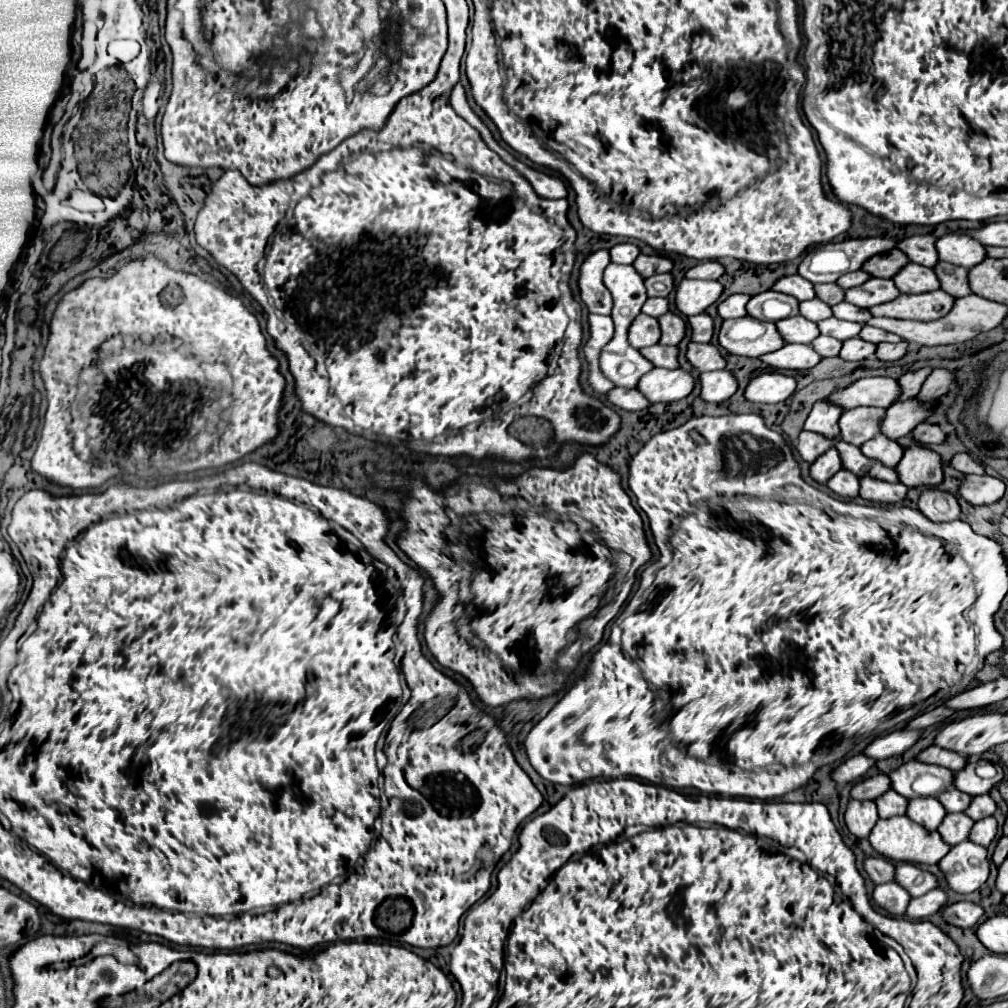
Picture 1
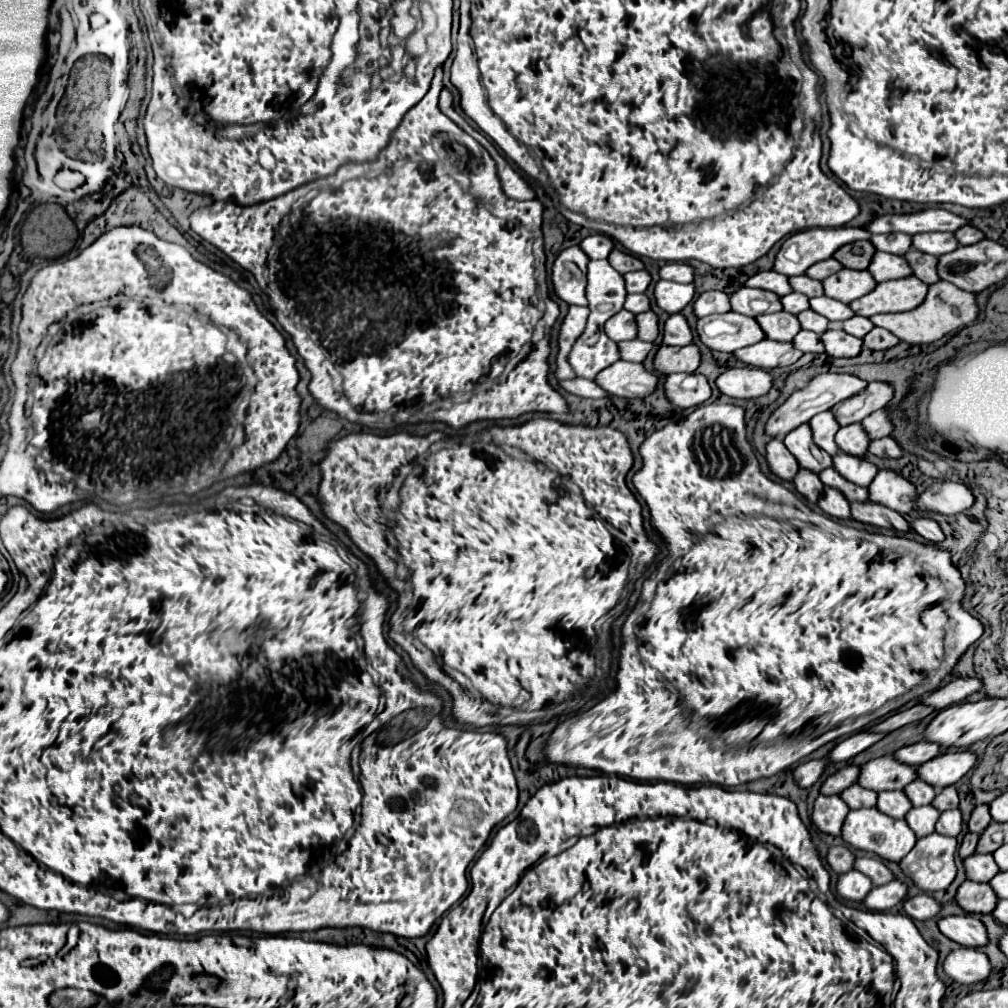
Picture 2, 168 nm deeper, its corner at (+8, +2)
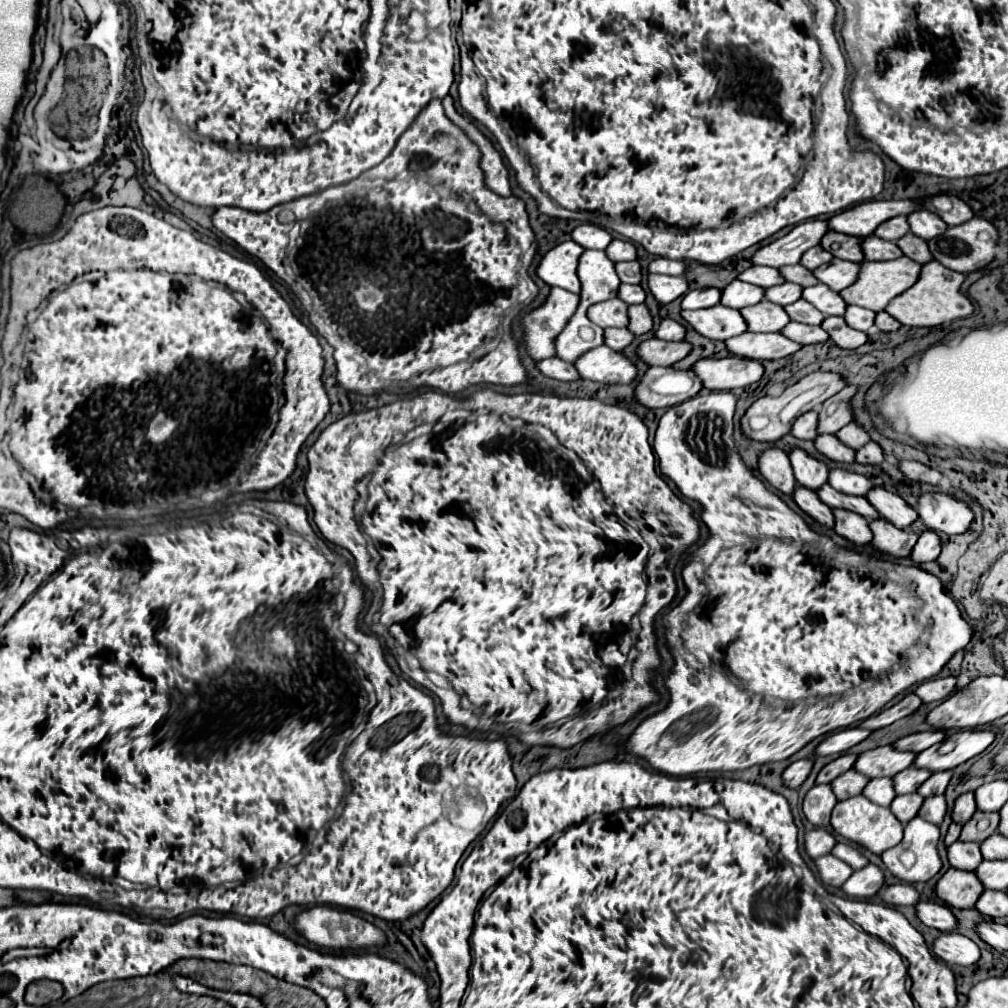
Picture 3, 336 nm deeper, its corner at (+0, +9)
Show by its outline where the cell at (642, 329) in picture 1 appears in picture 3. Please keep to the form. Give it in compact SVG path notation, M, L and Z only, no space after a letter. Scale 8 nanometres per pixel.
M610 299L590 307L590 321L608 329L608 327L628 327L628 305L622 299Z

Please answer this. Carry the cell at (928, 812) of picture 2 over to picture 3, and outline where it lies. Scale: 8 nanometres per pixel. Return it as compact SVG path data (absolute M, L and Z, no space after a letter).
M914 793L914 795L898 795L898 799L894 799L894 803L890 805L890 809L894 809L894 815L906 825L908 821L912 821L920 807L924 803L924 797Z

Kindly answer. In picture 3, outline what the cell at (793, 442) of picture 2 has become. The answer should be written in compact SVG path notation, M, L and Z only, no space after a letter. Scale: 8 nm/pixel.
M796 447L790 451L790 461L792 461L796 481L802 483L804 487L816 491L818 487L822 487L822 483L828 481L828 465L824 459L816 459L804 449Z

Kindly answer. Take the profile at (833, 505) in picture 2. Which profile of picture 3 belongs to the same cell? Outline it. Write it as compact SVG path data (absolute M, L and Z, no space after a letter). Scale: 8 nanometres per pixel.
M832 509L834 515L834 529L838 535L848 539L854 547L864 547L872 541L872 531L868 529L868 521L848 509Z

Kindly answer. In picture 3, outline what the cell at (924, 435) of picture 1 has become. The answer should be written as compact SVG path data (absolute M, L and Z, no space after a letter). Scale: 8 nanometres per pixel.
M870 441L866 443L864 447L860 447L856 451L856 461L858 463L870 463L870 465L876 465L876 463L882 463L884 461L884 449L880 447L880 443L876 441Z

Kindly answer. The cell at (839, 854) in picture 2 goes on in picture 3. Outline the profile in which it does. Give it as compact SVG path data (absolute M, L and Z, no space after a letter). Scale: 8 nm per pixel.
M814 829L814 831L806 833L806 853L812 859L830 855L832 849L836 847L836 843L838 843L836 837L832 833L828 833L826 829Z

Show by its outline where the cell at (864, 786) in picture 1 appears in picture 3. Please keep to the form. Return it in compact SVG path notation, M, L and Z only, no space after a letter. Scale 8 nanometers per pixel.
M852 753L840 755L838 759L830 761L830 763L820 771L820 775L818 775L816 783L832 783L838 775L842 775L842 773L850 771L850 769L854 767L854 761L856 761L856 755L852 755Z

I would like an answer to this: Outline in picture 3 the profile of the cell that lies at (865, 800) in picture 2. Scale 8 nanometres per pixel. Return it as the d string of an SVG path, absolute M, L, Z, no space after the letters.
M852 769L852 771L846 771L844 775L840 775L838 779L834 779L834 783L830 783L830 785L836 791L836 797L840 801L844 801L844 799L850 799L854 795L862 795L866 781L870 781L870 779L866 779L866 775Z

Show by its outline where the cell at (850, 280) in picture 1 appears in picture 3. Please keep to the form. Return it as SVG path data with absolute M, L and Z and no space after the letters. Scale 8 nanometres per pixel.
M812 247L810 251L806 251L806 255L802 255L800 263L802 263L806 269L814 271L814 269L818 269L822 263L828 263L830 259L832 259L832 255L830 255L828 251L824 251L822 247Z

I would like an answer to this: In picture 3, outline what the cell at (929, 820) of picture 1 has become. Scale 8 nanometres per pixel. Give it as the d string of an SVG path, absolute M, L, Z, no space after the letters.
M870 779L870 783L866 785L866 791L864 791L864 797L868 797L876 805L890 807L890 803L896 797L894 781L892 779Z

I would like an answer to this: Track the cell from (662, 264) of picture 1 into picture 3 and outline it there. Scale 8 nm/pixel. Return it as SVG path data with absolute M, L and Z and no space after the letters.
M614 239L610 243L610 247L606 249L606 255L618 263L618 261L634 261L638 255L636 255L636 247L628 241L620 241L620 239Z

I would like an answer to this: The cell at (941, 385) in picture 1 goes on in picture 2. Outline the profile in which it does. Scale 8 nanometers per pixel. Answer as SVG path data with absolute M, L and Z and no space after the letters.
M876 410L874 414L866 416L860 424L862 424L862 428L866 428L866 436L870 440L888 436L890 430L892 430L892 424L890 424L890 420L888 420L888 416L886 416L884 410Z

